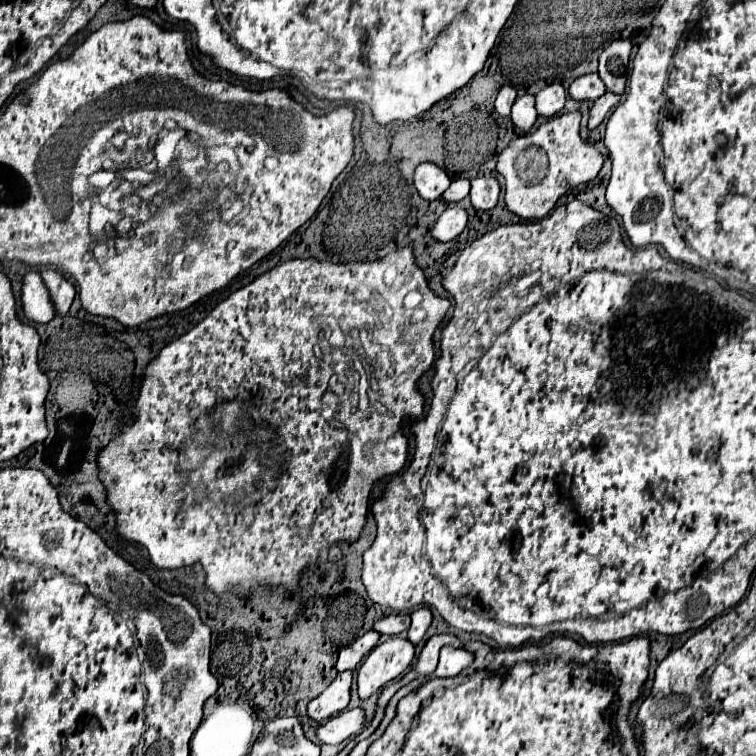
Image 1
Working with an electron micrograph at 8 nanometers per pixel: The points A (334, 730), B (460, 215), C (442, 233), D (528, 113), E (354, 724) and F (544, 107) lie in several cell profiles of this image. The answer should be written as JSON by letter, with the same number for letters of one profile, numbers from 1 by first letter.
{"A":1,"B":2,"C":2,"D":3,"E":1,"F":4}

